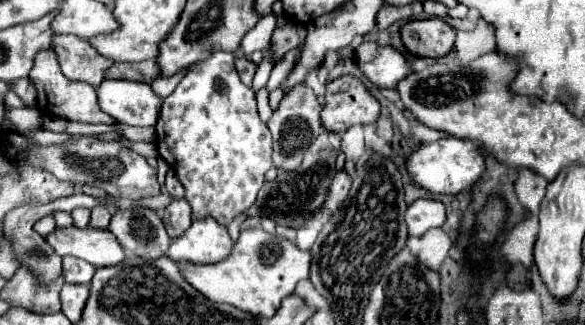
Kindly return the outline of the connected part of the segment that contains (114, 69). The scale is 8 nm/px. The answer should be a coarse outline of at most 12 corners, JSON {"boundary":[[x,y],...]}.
{"boundary":[[153,60],[115,62],[105,78],[151,84],[159,76]]}

